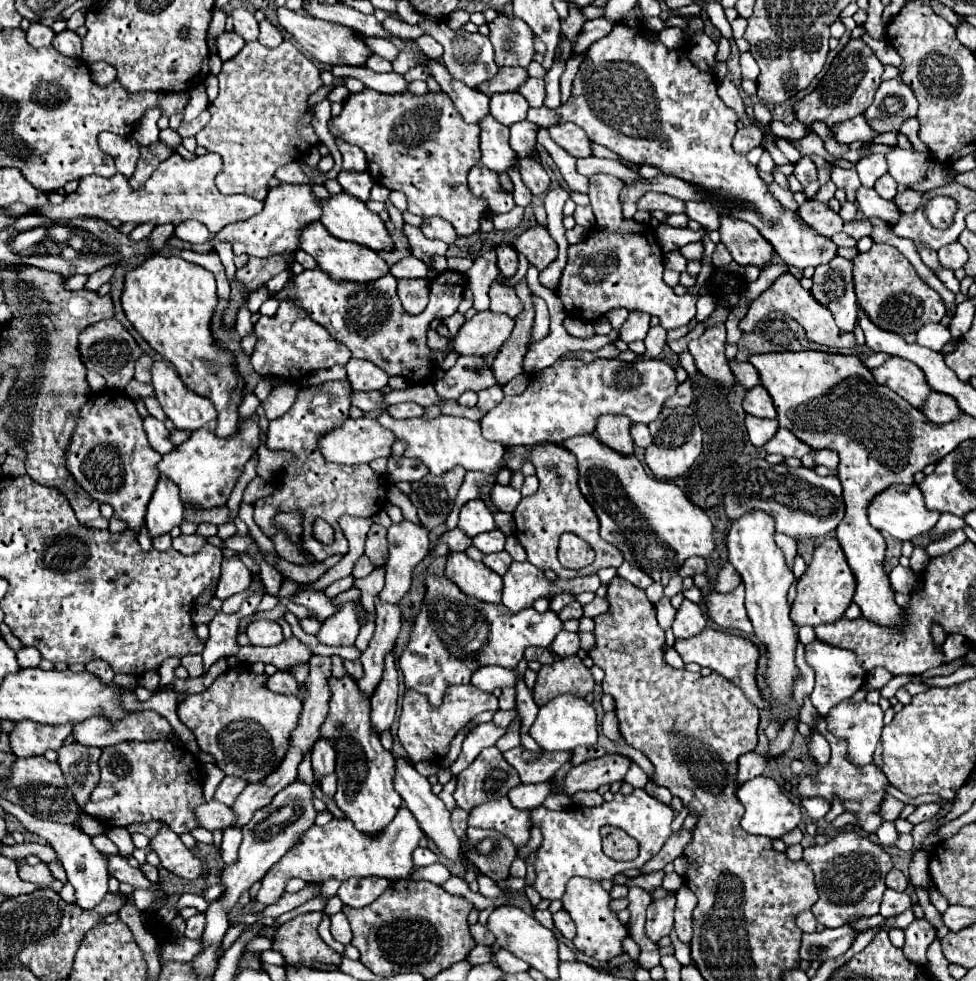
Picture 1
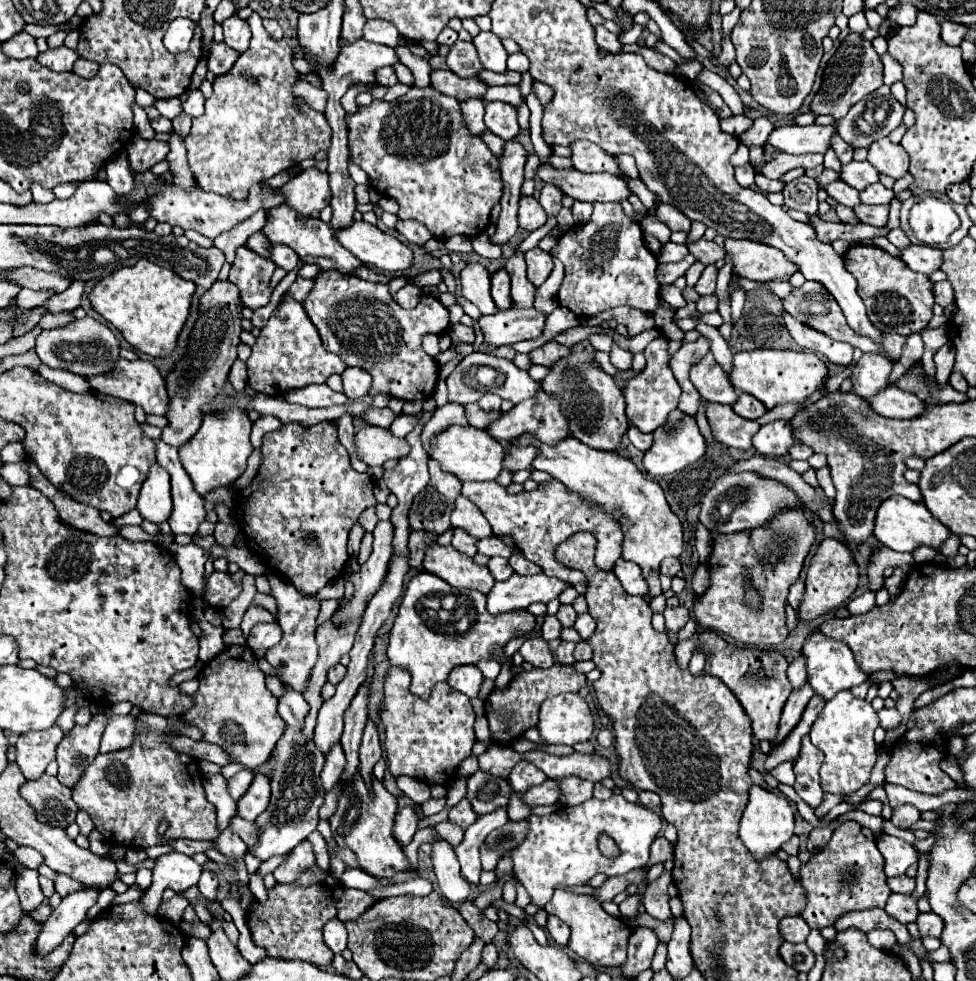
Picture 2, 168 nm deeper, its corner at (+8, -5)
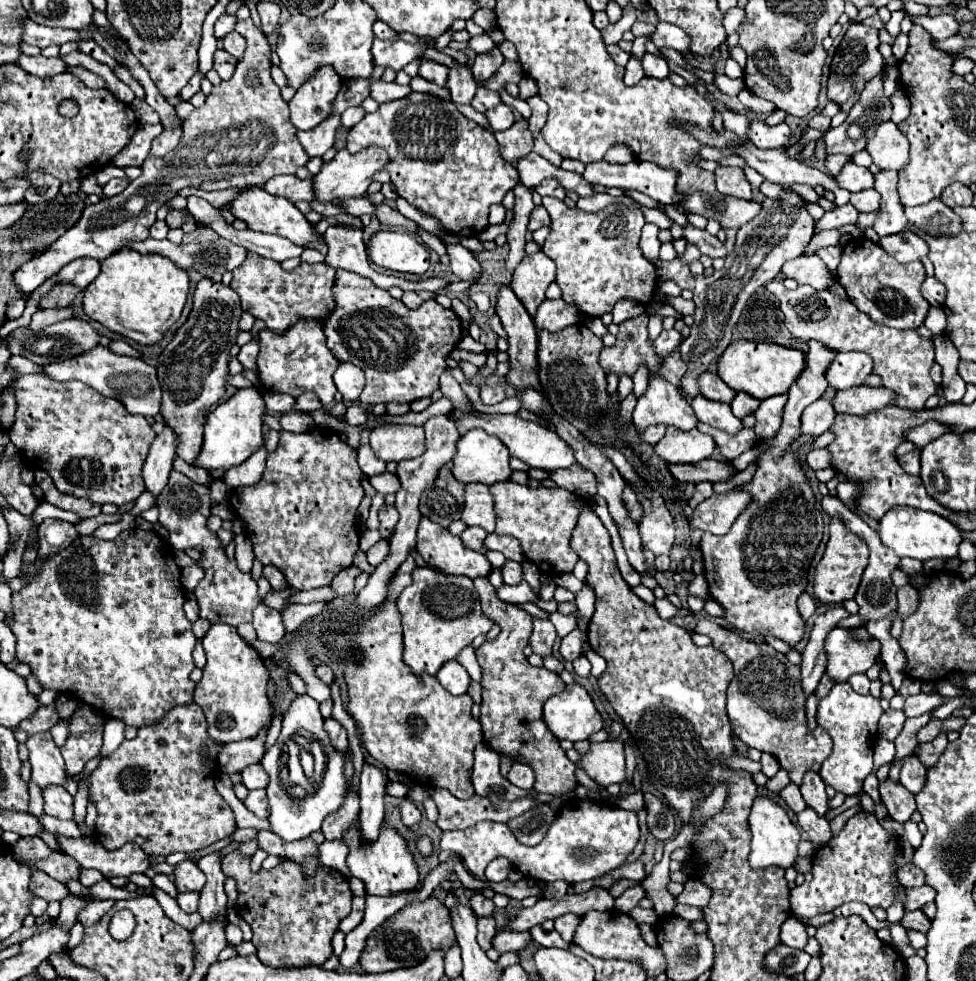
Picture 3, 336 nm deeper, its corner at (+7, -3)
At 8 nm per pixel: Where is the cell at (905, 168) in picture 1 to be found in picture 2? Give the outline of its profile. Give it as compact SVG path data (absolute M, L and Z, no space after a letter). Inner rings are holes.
M880 138L872 142L868 150L868 162L876 166L878 172L896 180L908 172L910 158L900 144L892 144L888 138Z

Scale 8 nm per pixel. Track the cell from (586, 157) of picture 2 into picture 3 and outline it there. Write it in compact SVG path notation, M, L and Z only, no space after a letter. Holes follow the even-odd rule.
M605 160L601 162L593 162L587 164L583 178L591 184L603 184L603 186L617 186L617 188L631 188L631 190L639 190L647 196L651 196L653 200L661 202L661 204L673 204L679 206L683 202L683 192L677 190L677 170L669 170L669 168L661 168L657 164L651 162L641 162L641 160L633 160L629 164L607 164Z

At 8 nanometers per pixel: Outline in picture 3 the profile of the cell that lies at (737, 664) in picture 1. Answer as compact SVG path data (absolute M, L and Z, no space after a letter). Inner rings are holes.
M699 620L695 632L707 634L711 644L733 664L735 674L727 690L727 716L733 734L749 748L775 756L779 766L787 770L791 782L797 786L801 786L805 772L819 772L823 760L831 752L833 740L821 726L815 730L807 726L807 698L805 692L801 692L801 668L791 664L785 654L777 652L769 644L745 640L737 632L723 628L713 620Z

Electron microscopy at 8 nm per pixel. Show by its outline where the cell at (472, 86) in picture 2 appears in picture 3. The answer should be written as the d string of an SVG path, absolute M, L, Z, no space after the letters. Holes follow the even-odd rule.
M423 58L419 62L419 76L437 84L437 86L447 84L447 68L435 60L429 60L429 58Z

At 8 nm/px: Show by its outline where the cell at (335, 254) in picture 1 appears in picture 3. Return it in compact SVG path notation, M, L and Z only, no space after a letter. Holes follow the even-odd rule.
M263 188L239 190L239 196L235 200L231 200L231 202L227 202L223 208L229 208L237 220L243 220L247 224L247 228L255 230L255 232L283 236L283 238L287 238L287 240L291 240L293 244L299 244L299 246L305 246L309 242L319 242L321 240L313 232L313 226L305 220L305 216L289 200L273 196L273 194L265 192Z

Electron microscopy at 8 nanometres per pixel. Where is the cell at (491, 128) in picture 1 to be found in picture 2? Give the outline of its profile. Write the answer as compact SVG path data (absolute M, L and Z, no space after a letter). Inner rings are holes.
M472 98L472 100L466 100L460 104L462 108L462 114L464 114L464 124L468 126L468 130L476 136L482 136L486 132L486 126L484 126L484 102L478 100L478 98Z

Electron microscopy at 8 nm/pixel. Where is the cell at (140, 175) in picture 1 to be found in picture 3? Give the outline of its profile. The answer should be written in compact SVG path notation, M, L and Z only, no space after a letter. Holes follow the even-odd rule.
M169 128L169 130L163 130L163 132L153 140L151 154L153 154L153 156L159 156L159 158L165 156L167 152L171 152L171 150L179 144L181 136L183 136L181 128Z

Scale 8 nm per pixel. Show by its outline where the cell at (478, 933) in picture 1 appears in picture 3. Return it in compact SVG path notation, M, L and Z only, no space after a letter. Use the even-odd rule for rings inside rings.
M477 892L477 894L471 898L471 908L473 908L473 912L475 912L477 916L489 916L489 914L493 914L495 904L493 904L493 900L489 900L489 898L485 898L481 892Z

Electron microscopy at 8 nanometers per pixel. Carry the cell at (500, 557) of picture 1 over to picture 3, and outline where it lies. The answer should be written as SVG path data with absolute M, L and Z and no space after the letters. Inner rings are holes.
M507 562L503 568L501 568L501 574L503 574L503 582L505 584L521 584L523 582L523 570L521 570L521 564L519 562Z

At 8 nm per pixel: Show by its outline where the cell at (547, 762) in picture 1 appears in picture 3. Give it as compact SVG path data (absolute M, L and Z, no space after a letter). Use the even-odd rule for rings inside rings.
M513 762L509 774L507 774L507 780L519 788L525 788L525 790L531 790L533 788L533 770L527 766L527 764L521 764L521 762Z

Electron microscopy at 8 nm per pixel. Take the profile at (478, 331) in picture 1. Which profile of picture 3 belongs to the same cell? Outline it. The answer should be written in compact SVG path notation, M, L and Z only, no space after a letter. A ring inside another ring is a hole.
M545 300L537 310L535 326L549 332L559 332L567 326L581 322L581 318L581 312L577 312L573 304L565 304L565 300Z

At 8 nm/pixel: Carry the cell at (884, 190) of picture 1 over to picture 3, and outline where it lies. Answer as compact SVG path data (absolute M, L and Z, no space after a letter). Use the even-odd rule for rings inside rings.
M869 188L869 190L861 190L861 192L851 194L849 202L857 208L857 212L877 212L879 200L881 200L881 196L873 188Z

